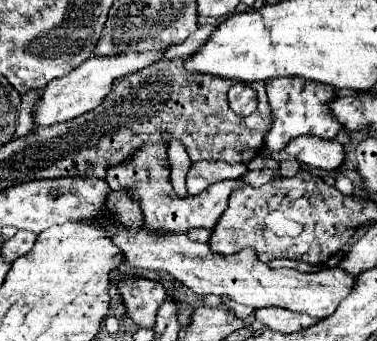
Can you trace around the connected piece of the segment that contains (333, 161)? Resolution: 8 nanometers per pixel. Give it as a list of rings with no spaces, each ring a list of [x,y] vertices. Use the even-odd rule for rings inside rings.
[[[299,136],[293,138],[285,152],[293,156],[299,162],[305,162],[307,166],[321,168],[327,172],[333,172],[343,166],[345,162],[345,146],[337,140],[323,140],[317,136]]]

